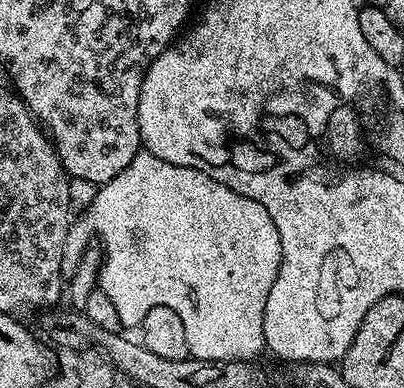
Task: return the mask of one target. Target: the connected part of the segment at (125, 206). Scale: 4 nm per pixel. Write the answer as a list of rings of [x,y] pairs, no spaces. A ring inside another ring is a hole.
[[[145,149],[139,150],[138,155],[132,157],[132,165],[128,165],[128,169],[116,173],[116,177],[112,177],[112,181],[101,184],[95,191],[98,192],[95,193],[94,200],[87,205],[86,212],[79,219],[77,216],[71,222],[64,245],[65,262],[70,265],[79,264],[82,255],[91,246],[90,238],[98,235],[99,241],[102,242],[98,242],[102,256],[96,283],[108,295],[108,300],[112,301],[112,305],[116,307],[123,328],[137,328],[148,313],[148,309],[167,307],[180,316],[180,321],[184,321],[184,333],[188,333],[188,345],[193,358],[253,360],[255,358],[253,355],[258,350],[262,351],[264,347],[262,326],[264,325],[265,299],[268,297],[269,290],[272,289],[273,282],[276,281],[277,271],[280,269],[282,261],[280,233],[276,233],[276,225],[272,225],[272,217],[268,217],[264,205],[228,189],[228,185],[208,177],[208,173],[204,173],[200,169],[172,165]]]

